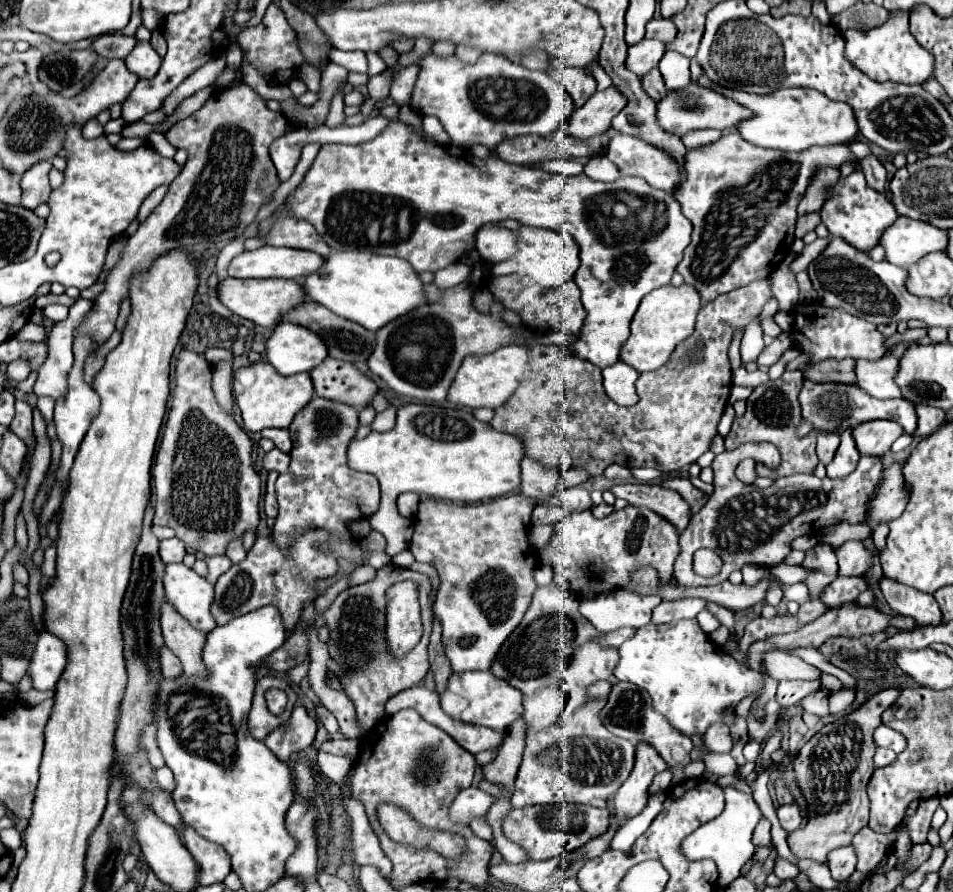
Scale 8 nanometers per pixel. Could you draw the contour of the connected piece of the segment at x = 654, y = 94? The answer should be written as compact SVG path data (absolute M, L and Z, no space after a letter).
M653 68L651 72L647 72L647 74L641 78L641 84L643 84L643 90L647 92L647 96L651 96L655 102L661 100L661 96L665 96L665 92L667 92L659 68Z

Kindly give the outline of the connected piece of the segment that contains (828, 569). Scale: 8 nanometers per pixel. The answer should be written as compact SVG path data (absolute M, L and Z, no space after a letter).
M817 544L815 548L807 550L801 566L811 570L811 574L805 578L811 598L819 598L823 594L823 590L839 576L837 574L839 572L837 556L829 544Z

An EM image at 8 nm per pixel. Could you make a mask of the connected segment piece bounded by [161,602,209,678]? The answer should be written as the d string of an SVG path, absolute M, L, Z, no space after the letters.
M163 602L161 606L161 628L165 646L181 660L185 676L205 678L209 672L201 660L205 646L205 634L197 632L173 606Z

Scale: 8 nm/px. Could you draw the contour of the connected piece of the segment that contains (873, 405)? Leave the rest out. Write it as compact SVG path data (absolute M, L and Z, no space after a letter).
M803 380L799 402L803 410L803 420L811 422L815 430L825 428L831 432L841 432L845 428L855 428L861 422L879 418L901 424L907 434L913 434L917 430L917 412L909 400L879 400L853 384L817 384L811 380Z

